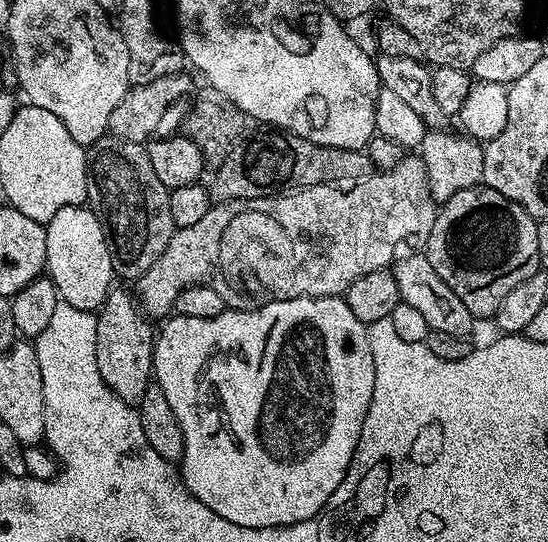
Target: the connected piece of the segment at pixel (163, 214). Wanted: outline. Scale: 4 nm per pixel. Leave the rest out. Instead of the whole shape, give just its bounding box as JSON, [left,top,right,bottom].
[89,137,177,281]

